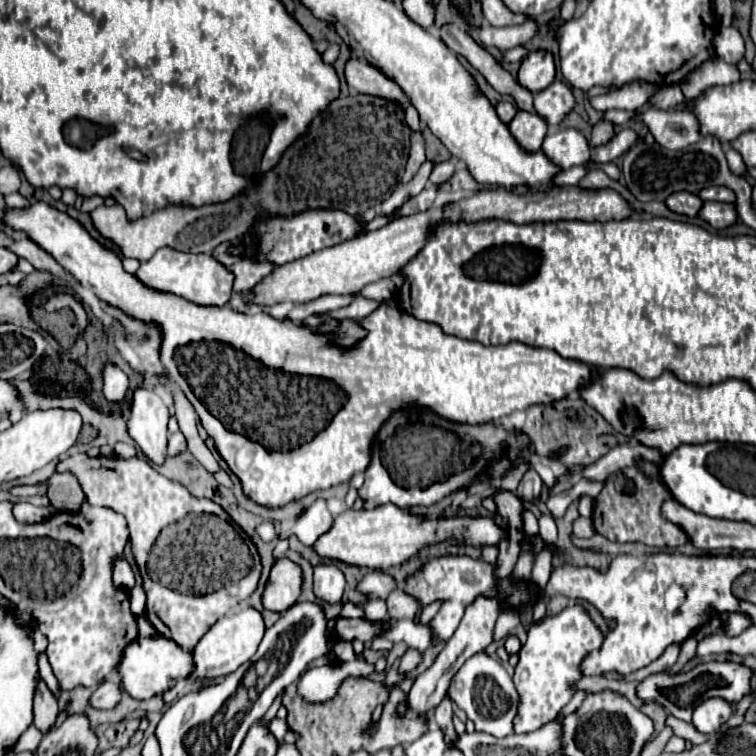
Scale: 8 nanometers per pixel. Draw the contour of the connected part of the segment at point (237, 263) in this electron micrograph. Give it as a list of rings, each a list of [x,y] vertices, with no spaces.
[[[219,245],[211,251],[211,257],[217,259],[219,263],[223,263],[229,273],[233,273],[235,281],[233,281],[233,293],[241,295],[243,291],[249,291],[257,281],[261,281],[261,277],[265,277],[265,273],[269,273],[269,269],[275,269],[275,265],[265,265],[247,257],[231,257],[227,255],[227,247]]]

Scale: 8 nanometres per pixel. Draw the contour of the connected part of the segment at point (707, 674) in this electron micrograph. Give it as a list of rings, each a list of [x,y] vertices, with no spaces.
[[[709,661],[709,663],[701,663],[701,665],[693,667],[687,673],[669,673],[667,669],[653,673],[653,675],[645,677],[643,681],[639,681],[635,693],[643,703],[659,703],[673,717],[691,723],[693,709],[711,697],[721,697],[727,703],[741,701],[749,693],[751,677],[753,677],[753,671],[743,663]]]

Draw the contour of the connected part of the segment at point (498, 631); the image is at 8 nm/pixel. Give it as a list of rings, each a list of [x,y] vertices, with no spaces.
[[[509,611],[501,613],[501,617],[499,617],[497,625],[495,625],[493,641],[499,641],[499,639],[507,637],[507,635],[517,627],[517,625],[519,625],[519,615],[517,615],[517,613],[509,613]]]

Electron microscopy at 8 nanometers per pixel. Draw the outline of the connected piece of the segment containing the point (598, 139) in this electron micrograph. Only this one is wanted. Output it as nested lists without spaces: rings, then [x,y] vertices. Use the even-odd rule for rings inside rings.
[[[599,121],[599,123],[595,123],[595,125],[591,127],[587,141],[589,141],[591,147],[599,147],[599,145],[605,145],[607,141],[611,141],[613,135],[615,135],[613,123],[609,123],[609,121]]]

